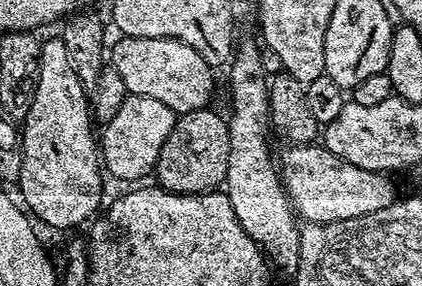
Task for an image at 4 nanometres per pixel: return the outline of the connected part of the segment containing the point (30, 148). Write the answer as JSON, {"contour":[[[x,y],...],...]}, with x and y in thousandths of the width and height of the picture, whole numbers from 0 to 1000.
{"contour":[[[142,129],[109,136],[97,154],[90,273],[71,378],[47,444],[52,573],[38,643],[40,664],[52,664],[50,706],[59,734],[92,783],[185,794],[235,748],[244,720],[246,598],[237,580],[237,500],[213,430],[218,360],[180,269],[180,241],[171,241],[171,213],[161,213],[152,143]]]}

